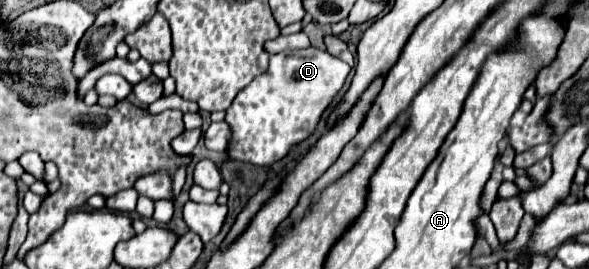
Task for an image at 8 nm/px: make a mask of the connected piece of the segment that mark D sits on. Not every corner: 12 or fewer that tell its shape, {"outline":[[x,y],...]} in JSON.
{"outline":[[271,56],[225,110],[227,160],[271,166],[315,132],[343,60]]}

